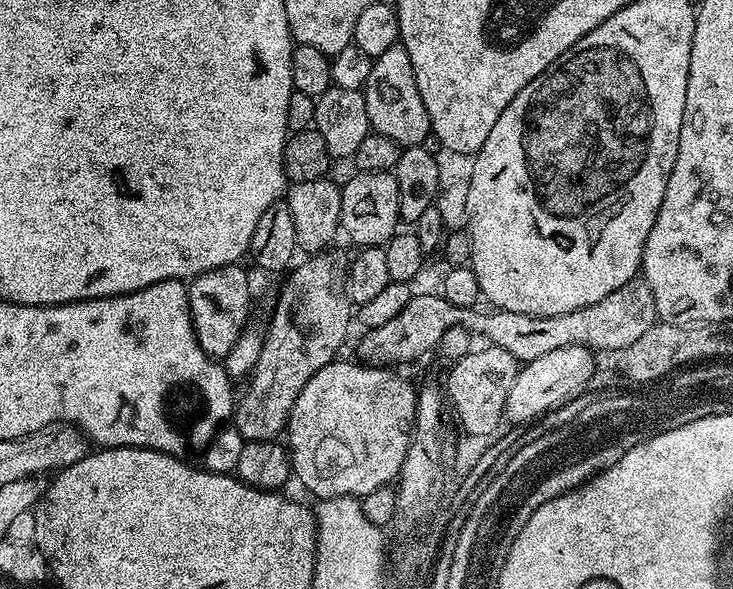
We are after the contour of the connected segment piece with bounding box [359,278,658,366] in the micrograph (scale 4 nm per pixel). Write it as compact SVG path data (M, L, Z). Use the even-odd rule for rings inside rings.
M642 278L626 282L614 294L606 294L602 302L594 302L594 306L584 306L582 310L574 310L570 314L554 314L553 316L531 316L530 314L514 314L499 310L480 312L476 308L459 308L446 302L443 294L435 291L413 294L410 302L386 326L369 328L360 340L361 361L372 366L400 366L408 364L428 351L439 349L442 334L450 330L450 326L461 324L473 337L485 336L487 343L493 348L501 348L514 354L517 362L527 362L534 358L542 358L542 354L550 354L550 350L562 350L571 344L580 344L591 348L593 353L623 353L630 342L638 342L650 326L658 322L654 294L650 286Z

